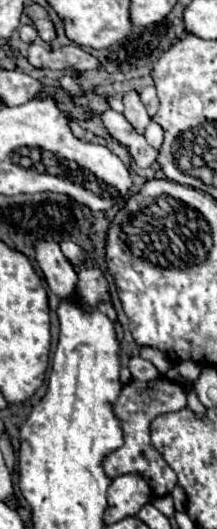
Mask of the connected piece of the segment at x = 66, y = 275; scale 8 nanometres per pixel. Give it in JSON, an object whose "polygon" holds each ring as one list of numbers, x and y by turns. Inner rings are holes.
{"polygon":[[38,240,38,244,34,244,34,252,36,252,36,262,42,268,50,290,58,298,72,296,78,278,74,268,68,264,66,256,62,254,60,246,52,240]]}

